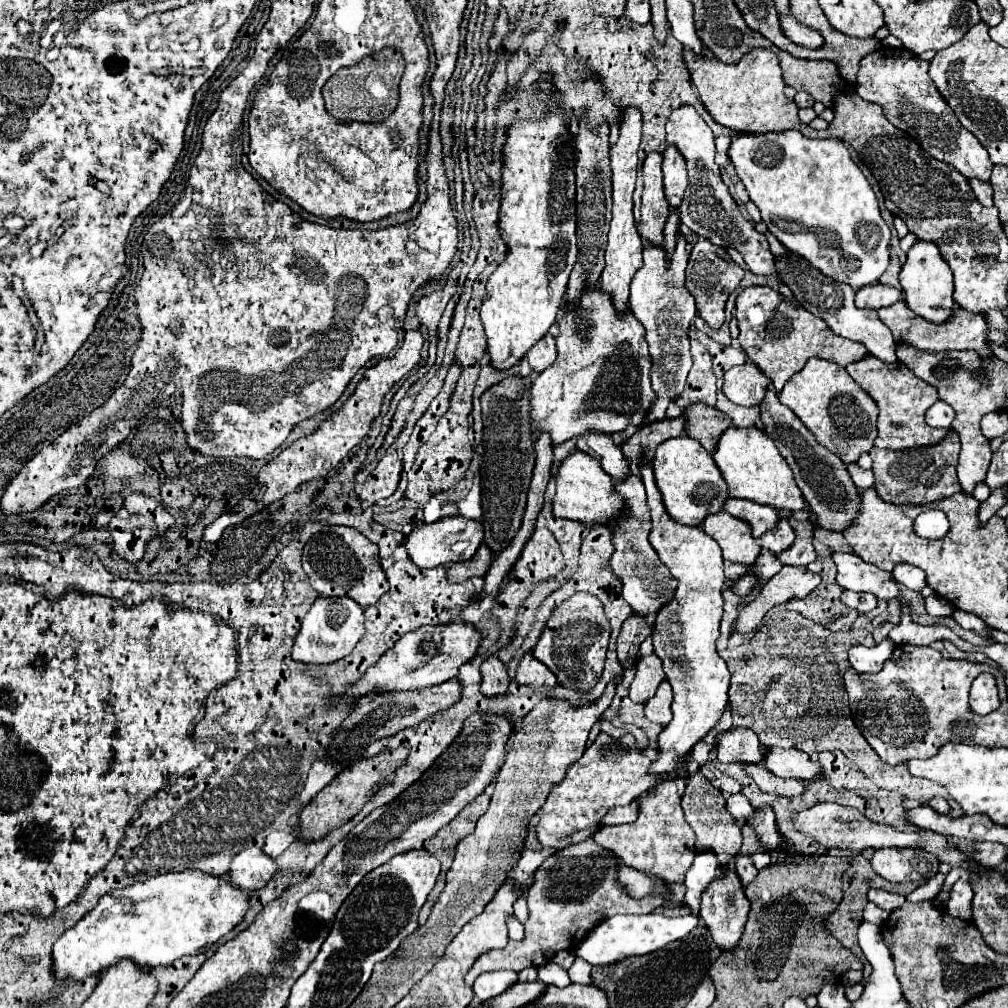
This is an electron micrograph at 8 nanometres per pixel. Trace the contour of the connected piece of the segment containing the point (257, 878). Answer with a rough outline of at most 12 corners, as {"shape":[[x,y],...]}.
{"shape":[[261,849],[233,855],[227,881],[261,889],[277,865]]}

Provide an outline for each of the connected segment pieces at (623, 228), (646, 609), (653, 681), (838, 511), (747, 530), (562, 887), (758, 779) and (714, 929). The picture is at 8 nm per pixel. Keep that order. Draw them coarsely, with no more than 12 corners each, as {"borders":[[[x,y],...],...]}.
{"borders":[[[623,109],[611,149],[613,219],[601,287],[625,311],[641,267],[633,219],[643,115]],[[641,477],[615,483],[627,513],[609,525],[609,567],[635,613],[653,619],[677,581],[647,541]],[[655,653],[639,657],[629,687],[631,701],[645,703],[665,679]],[[767,389],[763,431],[817,523],[847,529],[859,495],[843,461]],[[729,513],[705,517],[701,529],[723,561],[749,567],[761,551],[751,527]],[[593,839],[551,853],[527,889],[525,937],[483,953],[491,969],[541,967],[597,921],[643,915],[659,897],[617,885]],[[745,765],[765,793],[801,795],[803,783],[775,777],[763,765]],[[735,867],[701,895],[701,919],[723,951],[743,933],[749,901]]]}

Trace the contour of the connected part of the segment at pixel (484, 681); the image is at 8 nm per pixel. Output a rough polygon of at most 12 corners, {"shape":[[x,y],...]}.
{"shape":[[497,655],[481,665],[485,695],[507,691],[507,671]]}

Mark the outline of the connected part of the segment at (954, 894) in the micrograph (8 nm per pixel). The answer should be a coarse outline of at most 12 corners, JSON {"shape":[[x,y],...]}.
{"shape":[[969,881],[952,887],[947,911],[953,917],[972,919],[974,893]]}

